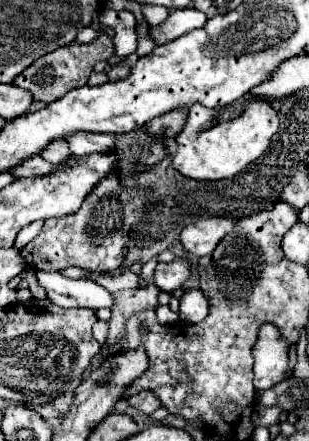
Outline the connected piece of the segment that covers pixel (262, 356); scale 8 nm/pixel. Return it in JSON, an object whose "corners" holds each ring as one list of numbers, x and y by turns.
{"corners":[[263,322,259,326,257,342,253,346,257,390,269,390,287,378,289,350,289,340,281,336,281,330,275,324]]}

